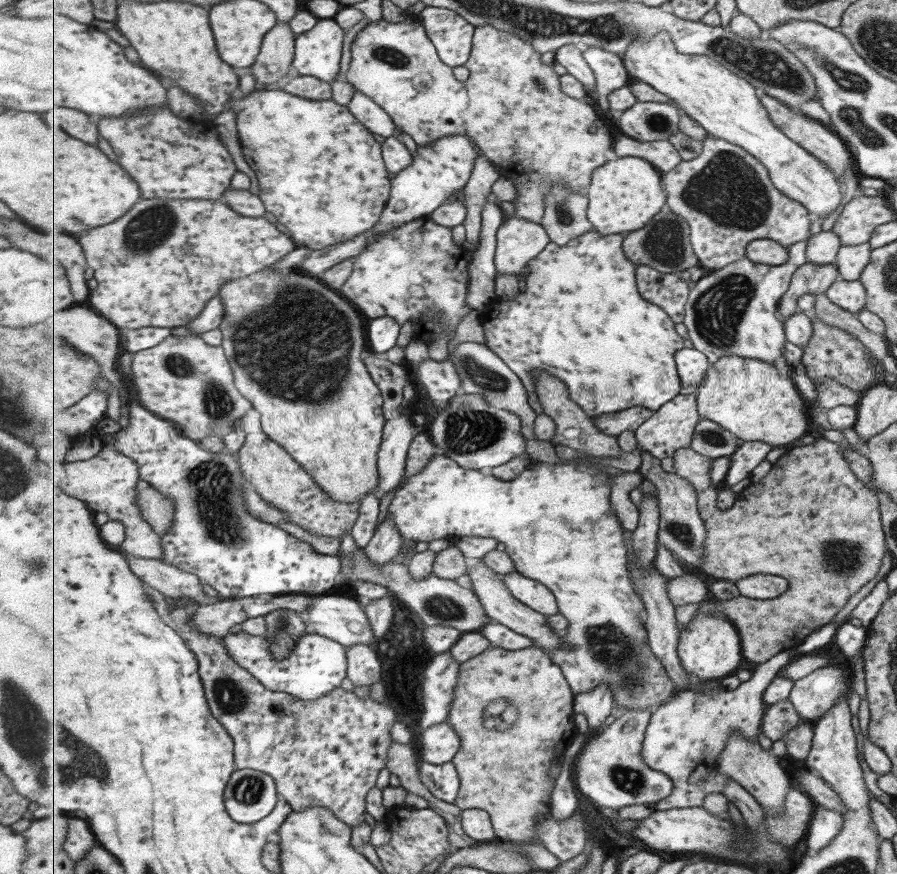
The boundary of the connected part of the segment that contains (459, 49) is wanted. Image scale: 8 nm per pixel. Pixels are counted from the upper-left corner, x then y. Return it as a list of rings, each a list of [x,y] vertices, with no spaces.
[[[425,7],[419,16],[423,21],[423,26],[427,28],[427,34],[429,34],[431,42],[438,48],[442,62],[453,69],[467,65],[474,50],[475,26],[470,24],[470,21],[465,20],[463,16],[459,16],[457,12],[449,10],[449,8]]]

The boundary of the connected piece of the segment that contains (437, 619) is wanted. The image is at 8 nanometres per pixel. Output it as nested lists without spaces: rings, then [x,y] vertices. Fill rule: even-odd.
[[[356,546],[353,556],[343,556],[340,552],[337,556],[340,556],[342,562],[341,580],[347,580],[350,583],[362,580],[386,586],[409,607],[411,612],[418,615],[425,627],[447,626],[470,633],[479,631],[493,622],[487,616],[485,607],[474,589],[463,588],[455,580],[439,578],[435,573],[422,579],[416,579],[411,574],[410,568],[402,564],[400,560],[384,565],[374,565],[365,549],[359,548],[359,546]]]

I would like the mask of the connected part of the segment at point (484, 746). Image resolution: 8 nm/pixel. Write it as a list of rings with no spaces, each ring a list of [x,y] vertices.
[[[535,646],[523,648],[521,650],[507,650],[506,648],[493,647],[475,656],[471,660],[464,662],[460,668],[460,682],[456,686],[456,699],[452,704],[452,711],[449,714],[449,725],[459,733],[462,738],[462,747],[458,755],[452,761],[460,774],[460,791],[456,798],[456,806],[464,810],[480,808],[486,810],[492,818],[497,840],[512,841],[513,843],[534,843],[537,842],[538,824],[550,814],[552,808],[551,794],[554,792],[555,780],[549,776],[551,772],[551,762],[555,760],[557,752],[564,752],[576,736],[577,724],[575,724],[574,702],[575,694],[572,691],[570,682],[566,679],[562,668],[555,664],[553,656],[547,650]]]

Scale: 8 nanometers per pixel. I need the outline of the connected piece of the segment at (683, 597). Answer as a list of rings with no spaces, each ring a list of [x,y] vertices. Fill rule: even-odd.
[[[684,574],[679,578],[670,579],[668,598],[676,606],[707,601],[711,595],[706,580],[695,574]]]

